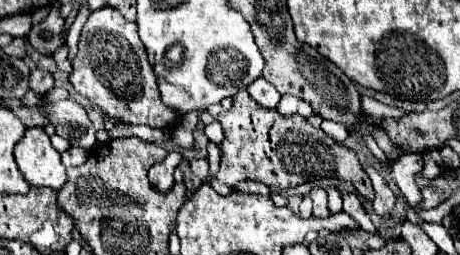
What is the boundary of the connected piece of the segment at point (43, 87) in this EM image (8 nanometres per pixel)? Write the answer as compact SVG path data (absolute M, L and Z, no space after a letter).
M34 69L30 75L30 87L36 93L46 93L54 87L54 75L50 71L42 71L42 69Z

